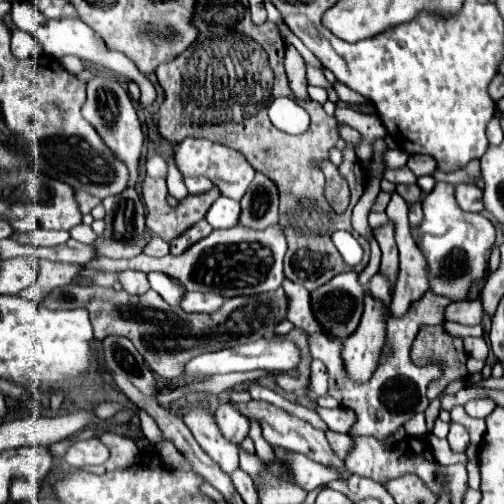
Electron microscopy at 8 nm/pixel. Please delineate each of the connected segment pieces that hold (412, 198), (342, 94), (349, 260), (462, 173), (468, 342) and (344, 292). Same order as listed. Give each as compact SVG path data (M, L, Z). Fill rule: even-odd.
M398 185L396 193L400 193L408 205L418 203L422 199L422 189L418 185Z
M336 83L336 93L340 97L340 101L348 103L348 105L370 105L366 99L362 99L362 95L356 95L350 87L346 87L344 83Z
M334 231L330 235L330 239L332 239L334 247L338 249L338 253L342 255L342 259L344 259L346 265L354 267L354 265L358 265L362 261L362 253L364 251L362 251L360 243L348 231Z
M472 161L468 163L464 169L458 169L454 173L442 173L440 169L434 173L436 181L448 181L448 183L474 183L476 179L480 179L480 161Z
M466 337L464 339L464 347L466 347L466 351L468 351L470 357L486 361L486 357L488 357L488 345L486 345L484 337Z
M340 273L312 291L312 307L324 329L338 339L348 337L364 311L364 289L358 283L358 273Z

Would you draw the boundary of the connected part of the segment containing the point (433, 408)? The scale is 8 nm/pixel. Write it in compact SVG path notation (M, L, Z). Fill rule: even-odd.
M437 397L430 402L429 406L425 410L426 426L430 433L432 432L436 417L439 416L439 411L440 411L440 400Z

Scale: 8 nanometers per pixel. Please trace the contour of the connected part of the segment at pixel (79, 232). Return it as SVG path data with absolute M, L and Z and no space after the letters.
M83 223L73 227L70 231L70 236L84 244L92 244L97 237L91 226Z

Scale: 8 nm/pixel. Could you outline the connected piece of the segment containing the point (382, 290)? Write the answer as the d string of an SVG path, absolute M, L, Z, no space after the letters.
M376 273L376 275L370 279L368 289L372 291L374 297L378 297L378 299L382 299L386 305L390 305L390 287L388 287L388 279L386 279L384 275Z

